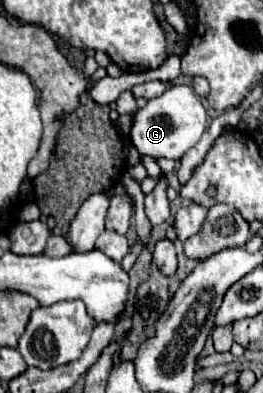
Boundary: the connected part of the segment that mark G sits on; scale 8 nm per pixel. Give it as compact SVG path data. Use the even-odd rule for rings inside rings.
M171 86L167 88L165 94L149 100L147 106L135 114L135 120L131 126L131 142L143 156L181 160L183 154L189 148L193 148L203 136L205 124L207 124L207 114L199 96L193 92L193 88Z

